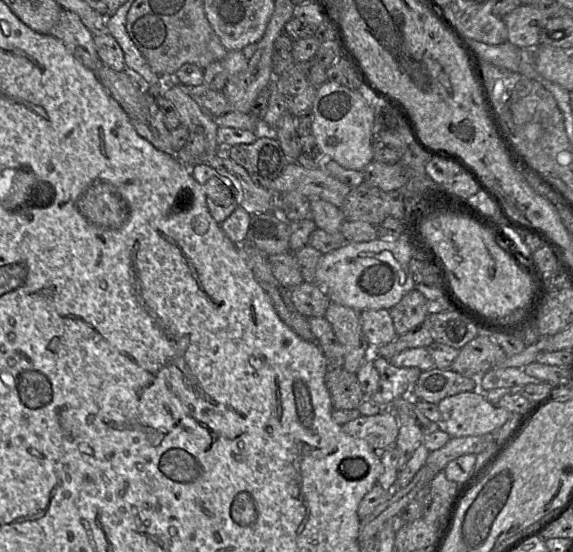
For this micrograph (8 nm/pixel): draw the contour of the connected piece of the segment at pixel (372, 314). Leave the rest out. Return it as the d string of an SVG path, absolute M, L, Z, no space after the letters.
M387 309L361 311L360 324L371 348L387 344L398 336Z

